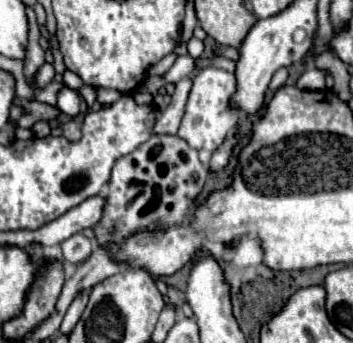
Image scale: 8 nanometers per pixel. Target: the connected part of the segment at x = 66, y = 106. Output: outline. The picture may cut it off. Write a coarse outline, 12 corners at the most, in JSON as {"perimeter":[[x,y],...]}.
{"perimeter":[[65,85],[57,109],[69,117],[79,113],[79,93]]}

